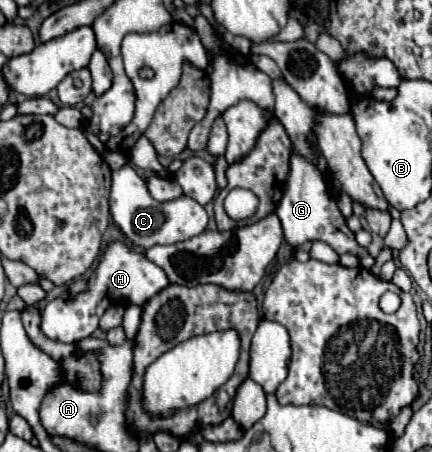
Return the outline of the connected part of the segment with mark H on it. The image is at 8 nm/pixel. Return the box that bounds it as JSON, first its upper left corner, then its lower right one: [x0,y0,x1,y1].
[41,241,169,343]

